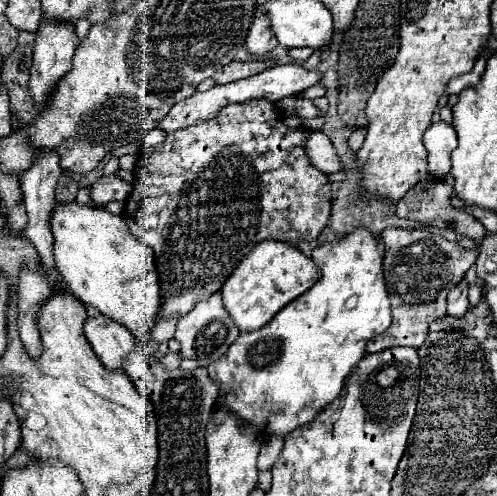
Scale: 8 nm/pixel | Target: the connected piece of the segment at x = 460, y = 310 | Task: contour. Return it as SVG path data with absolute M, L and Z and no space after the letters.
M462 280L454 290L448 292L448 316L464 316L464 312L468 310L468 284L466 280Z

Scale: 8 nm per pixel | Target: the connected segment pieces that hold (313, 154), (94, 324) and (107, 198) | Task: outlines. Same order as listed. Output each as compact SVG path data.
M310 132L308 138L304 140L304 152L310 164L316 166L318 170L326 174L340 172L340 158L324 132Z
M108 316L88 318L84 334L108 370L122 370L124 358L138 348L132 332Z
M102 176L90 188L90 196L96 206L106 206L114 200L124 202L130 192L132 192L132 186L124 180L120 180L118 176Z

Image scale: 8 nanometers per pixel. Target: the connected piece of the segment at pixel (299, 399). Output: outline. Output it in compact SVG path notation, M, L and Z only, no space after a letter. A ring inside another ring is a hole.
M354 230L342 240L326 242L312 250L312 260L322 278L302 296L284 306L274 320L256 332L240 332L242 338L228 348L228 352L208 366L210 380L218 386L216 410L226 410L242 420L248 420L258 432L266 436L286 436L298 426L312 422L326 410L342 392L350 370L366 356L366 344L390 326L390 300L382 276L384 246L368 230Z

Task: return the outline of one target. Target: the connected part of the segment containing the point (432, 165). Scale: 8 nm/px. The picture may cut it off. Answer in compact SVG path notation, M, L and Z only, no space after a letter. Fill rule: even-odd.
M434 122L424 132L424 146L428 152L428 170L434 176L446 176L452 168L450 154L458 144L456 130L448 122Z

